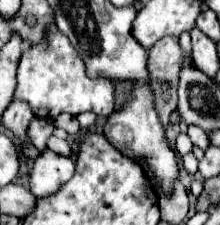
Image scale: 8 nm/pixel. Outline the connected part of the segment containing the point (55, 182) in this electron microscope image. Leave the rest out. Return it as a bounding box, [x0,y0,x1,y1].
[30,149,74,197]

